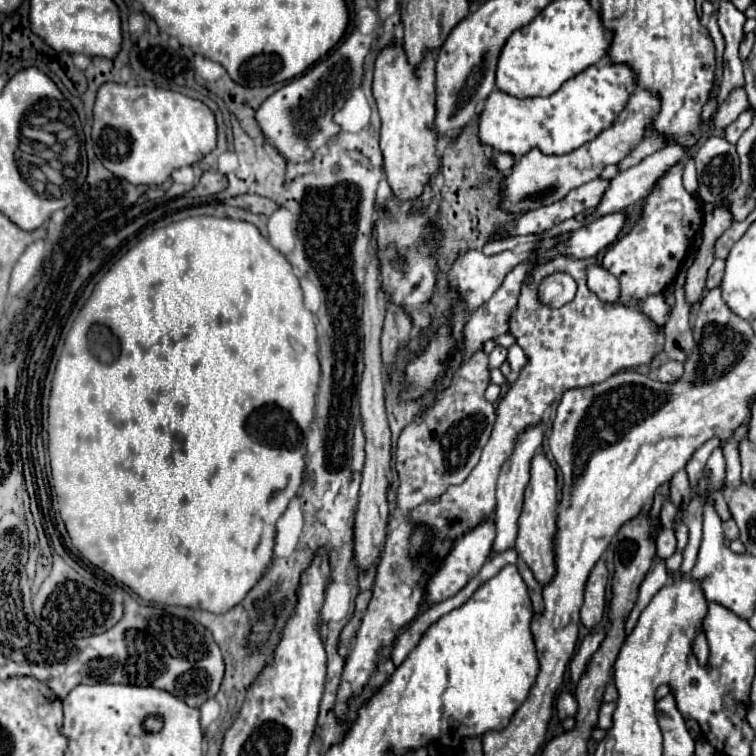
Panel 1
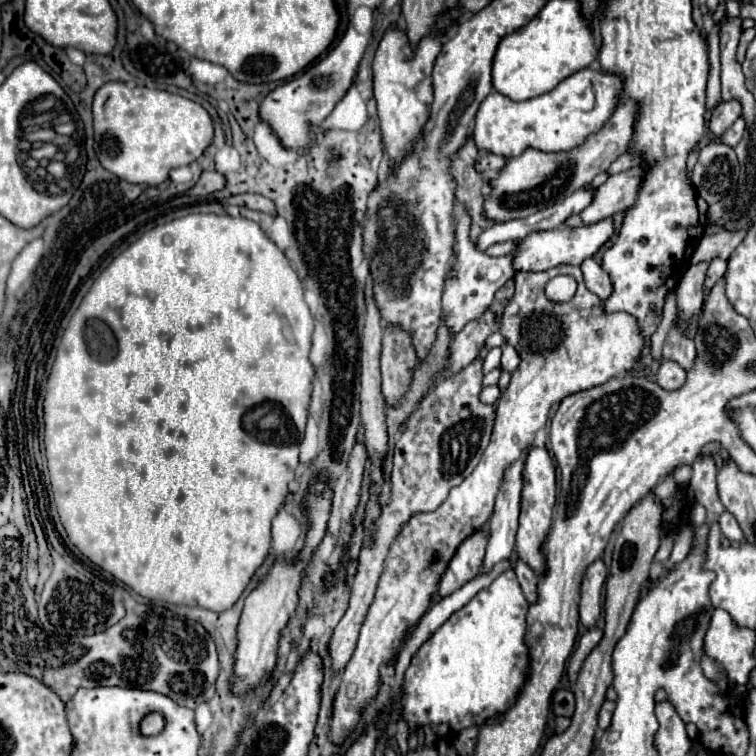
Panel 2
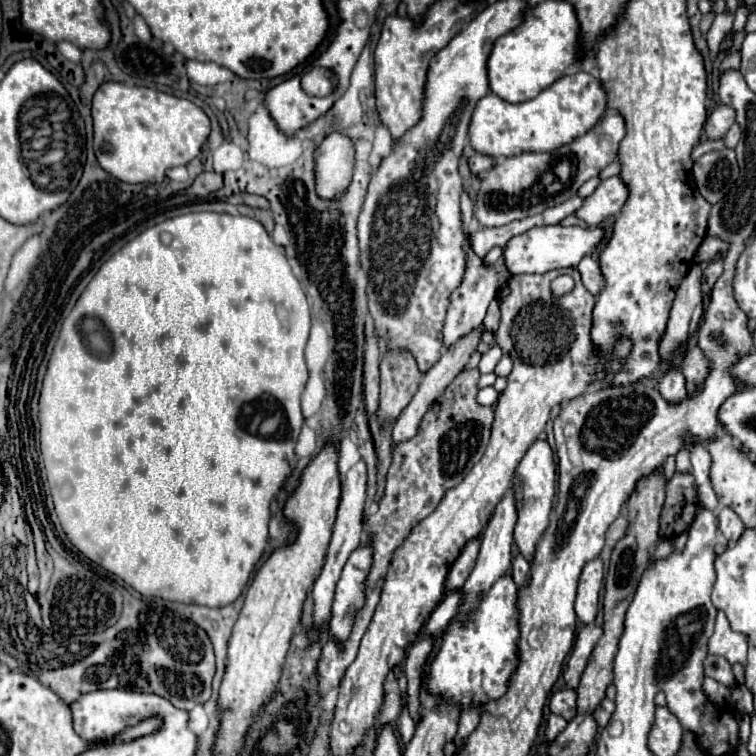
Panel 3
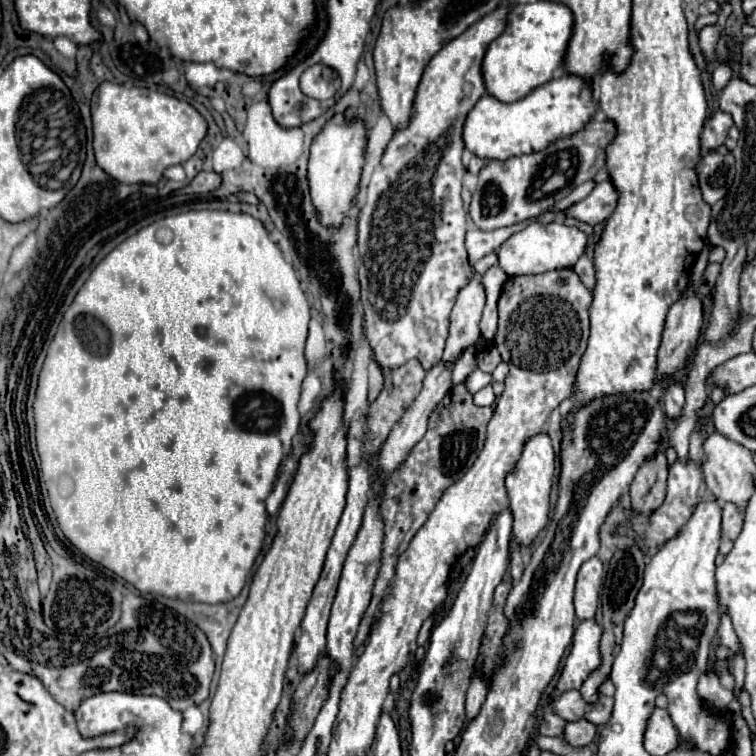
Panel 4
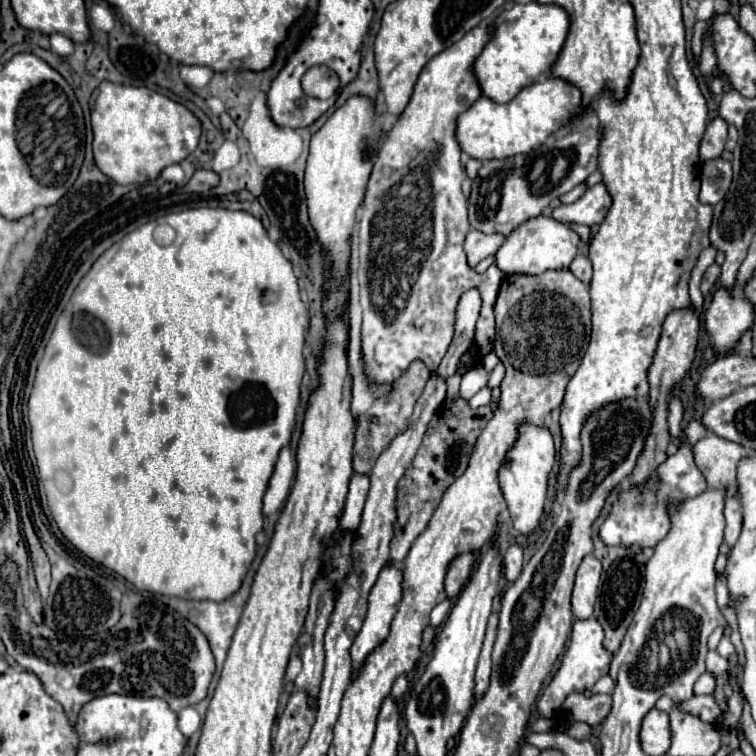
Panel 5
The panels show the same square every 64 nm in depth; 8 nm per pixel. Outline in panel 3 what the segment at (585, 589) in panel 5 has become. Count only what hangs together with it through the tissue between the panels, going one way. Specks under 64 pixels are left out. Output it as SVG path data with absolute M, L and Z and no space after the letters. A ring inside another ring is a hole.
M594 558L582 568L578 582L578 596L574 602L576 616L582 624L592 624L598 614L602 580L604 580L604 564L600 558Z

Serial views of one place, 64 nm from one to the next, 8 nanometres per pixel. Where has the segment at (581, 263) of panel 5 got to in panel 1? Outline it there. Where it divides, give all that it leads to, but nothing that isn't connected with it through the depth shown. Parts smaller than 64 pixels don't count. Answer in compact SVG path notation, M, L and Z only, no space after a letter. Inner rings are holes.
M590 264L586 268L586 278L588 278L588 288L604 302L614 302L620 294L620 286L618 280L606 272L600 264Z

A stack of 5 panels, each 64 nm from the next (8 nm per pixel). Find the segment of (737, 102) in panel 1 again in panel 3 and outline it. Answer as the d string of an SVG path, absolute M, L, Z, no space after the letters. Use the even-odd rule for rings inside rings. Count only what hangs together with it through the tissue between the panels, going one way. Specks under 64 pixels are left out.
M716 106L710 114L710 118L704 124L704 134L708 140L718 140L724 138L726 132L730 130L730 126L736 120L736 112L730 106Z

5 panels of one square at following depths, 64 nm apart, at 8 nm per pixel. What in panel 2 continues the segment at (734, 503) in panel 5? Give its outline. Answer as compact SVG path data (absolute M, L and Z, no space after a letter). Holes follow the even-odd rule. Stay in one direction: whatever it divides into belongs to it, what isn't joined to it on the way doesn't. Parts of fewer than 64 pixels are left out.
M730 512L720 514L718 524L720 524L722 534L724 534L730 542L742 542L742 540L744 540L744 534L742 534L740 526L738 526L738 522L734 520L734 516L730 516Z

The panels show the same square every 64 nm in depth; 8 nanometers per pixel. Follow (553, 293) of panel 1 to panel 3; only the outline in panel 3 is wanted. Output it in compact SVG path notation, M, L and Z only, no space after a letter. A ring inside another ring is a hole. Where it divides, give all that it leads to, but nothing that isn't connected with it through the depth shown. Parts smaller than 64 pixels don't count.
M558 276L554 282L552 282L552 292L554 296L562 296L566 292L570 292L574 288L574 280L570 276Z

